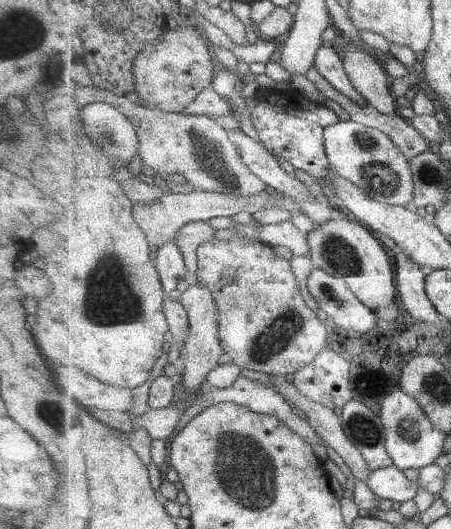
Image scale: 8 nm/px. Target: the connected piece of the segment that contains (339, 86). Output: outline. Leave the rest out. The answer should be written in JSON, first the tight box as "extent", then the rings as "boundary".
{"extent":[315,46,369,105],"boundary":[[[322,46],[316,55],[315,66],[341,96],[350,97],[360,105],[369,105],[368,100],[352,85],[352,80],[348,78],[345,70],[345,63],[334,49]]]}

